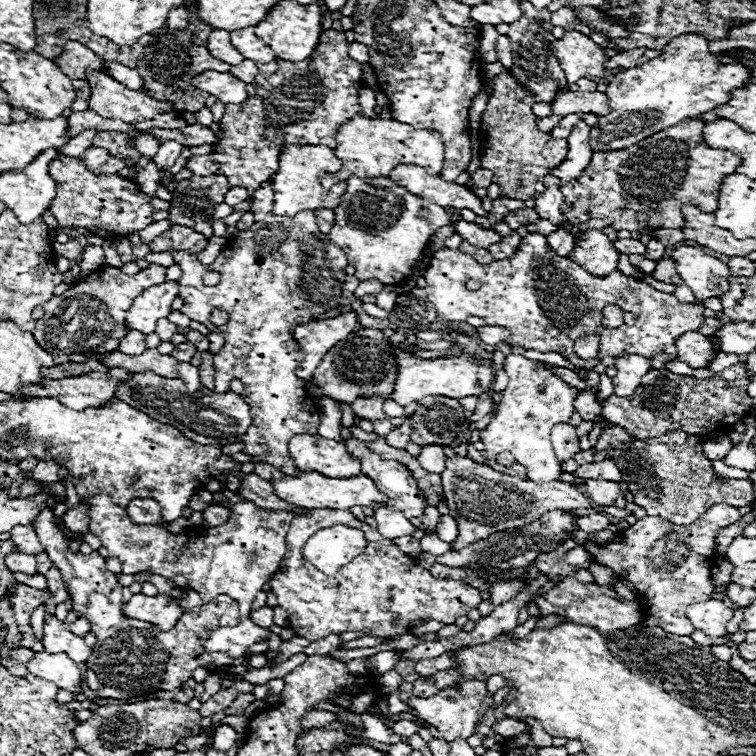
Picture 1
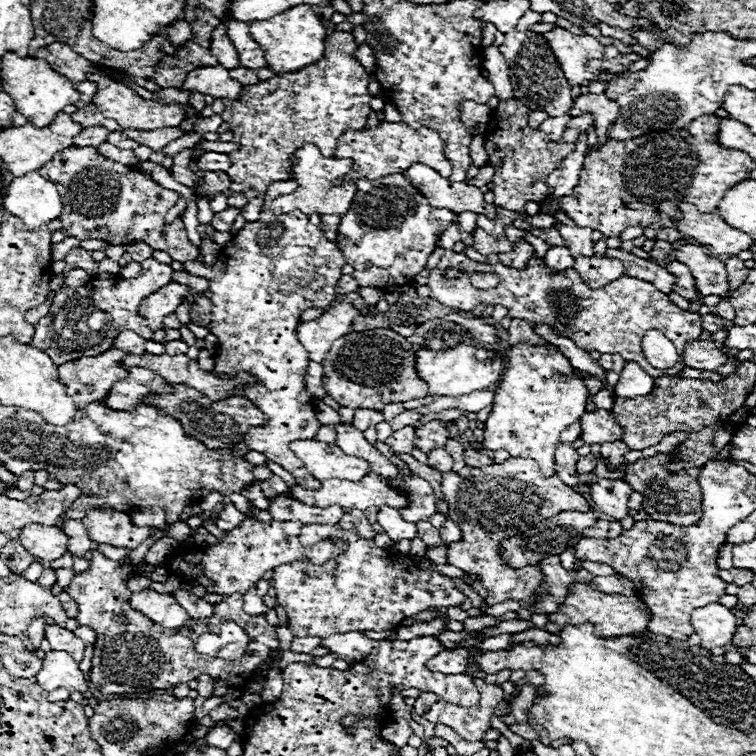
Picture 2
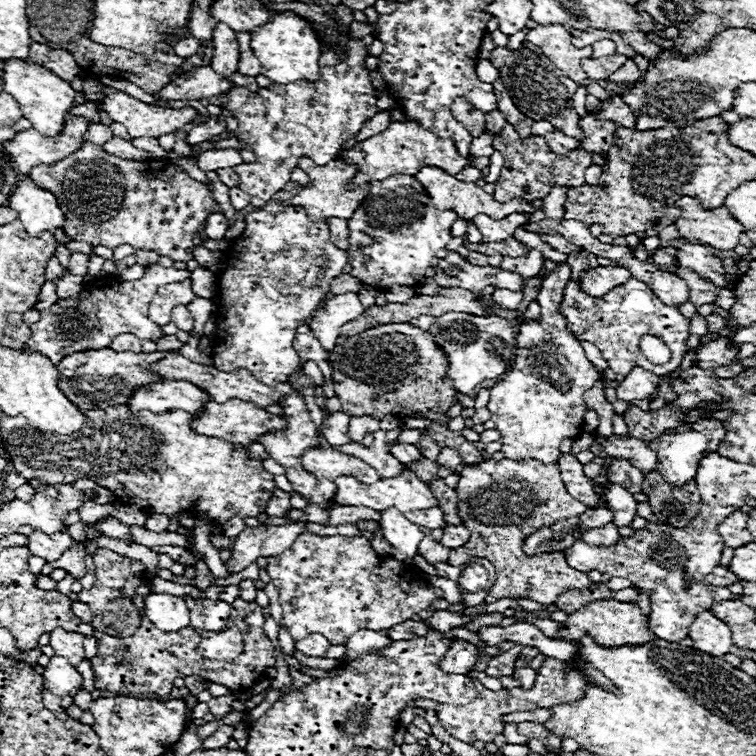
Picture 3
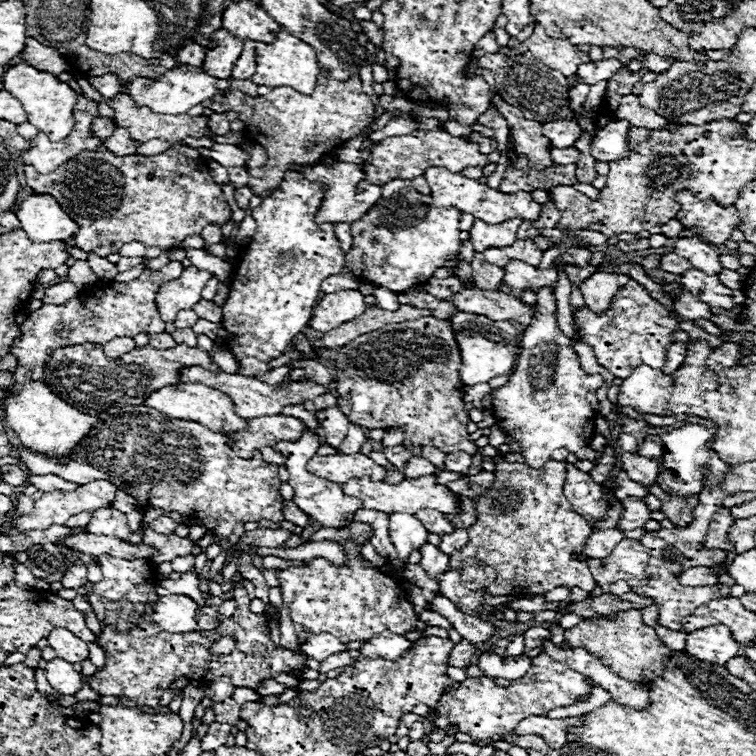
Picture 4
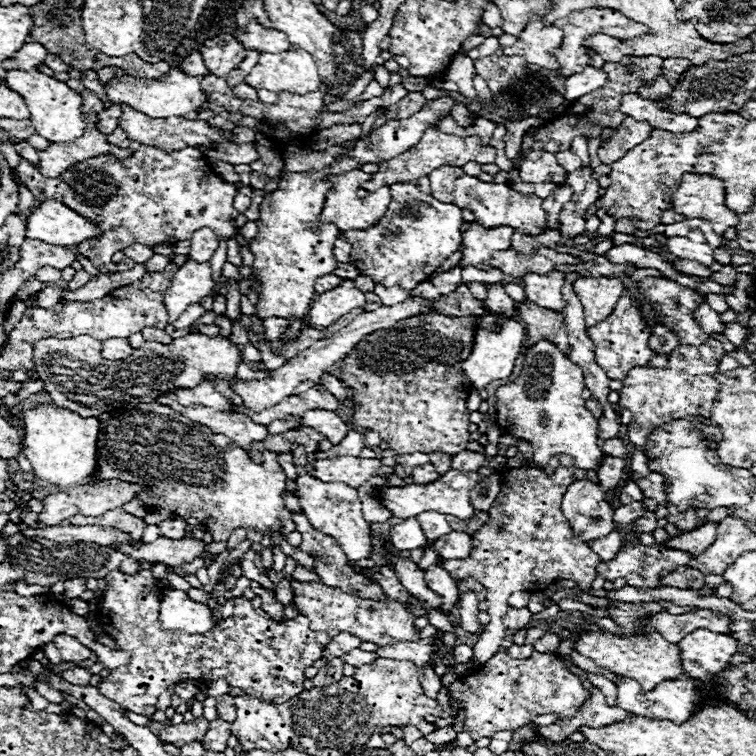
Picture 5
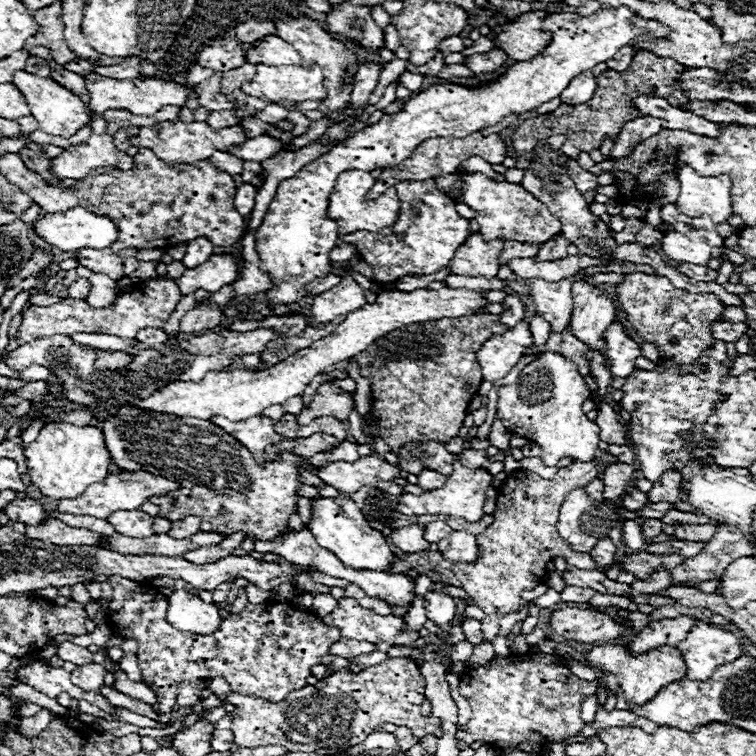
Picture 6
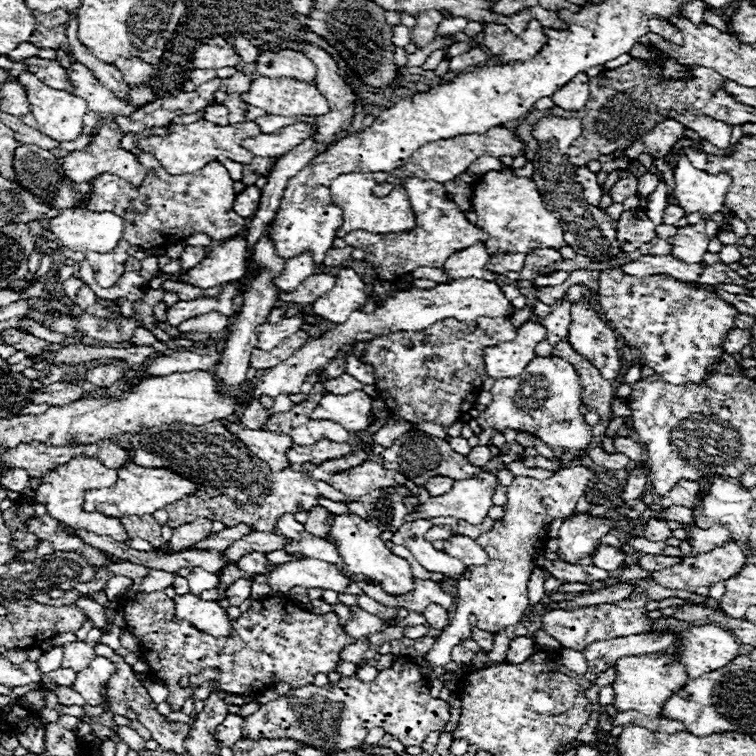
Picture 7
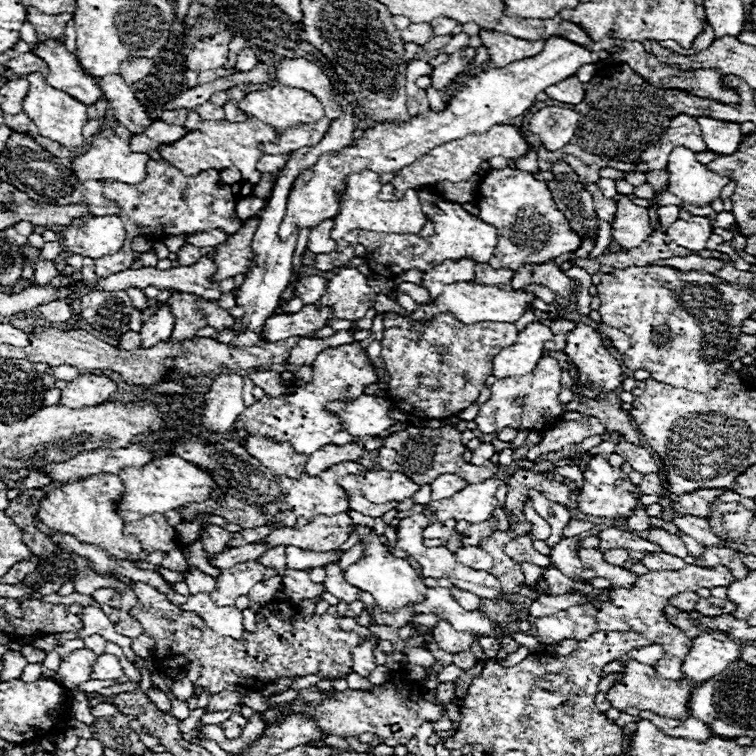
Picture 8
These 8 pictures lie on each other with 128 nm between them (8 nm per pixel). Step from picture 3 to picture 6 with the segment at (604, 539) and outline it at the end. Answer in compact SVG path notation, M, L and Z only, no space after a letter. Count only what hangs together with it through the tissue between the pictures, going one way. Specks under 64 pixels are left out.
M610 538L600 540L600 542L594 546L594 550L590 550L590 556L596 560L596 566L598 566L598 568L608 566L608 564L614 560L614 554L616 554L616 544L614 544Z

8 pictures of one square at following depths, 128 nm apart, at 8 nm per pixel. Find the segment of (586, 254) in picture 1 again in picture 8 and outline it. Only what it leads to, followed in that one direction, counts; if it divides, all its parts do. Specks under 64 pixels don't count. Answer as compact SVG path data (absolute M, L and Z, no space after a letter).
M578 322L576 324L576 328L566 336L566 348L564 348L564 354L578 366L578 372L580 372L580 382L582 384L592 384L592 386L596 386L596 388L578 388L578 384L574 384L574 392L582 392L582 394L586 394L588 398L594 398L596 394L598 394L598 390L604 390L604 392L608 392L608 390L616 390L620 384L622 384L622 380L624 380L624 372L622 372L622 364L620 364L620 360L616 360L614 356L612 356L612 352L604 346L604 342L602 342L602 334L598 332L598 330L594 330L592 326L588 326L588 324L582 324L582 322Z

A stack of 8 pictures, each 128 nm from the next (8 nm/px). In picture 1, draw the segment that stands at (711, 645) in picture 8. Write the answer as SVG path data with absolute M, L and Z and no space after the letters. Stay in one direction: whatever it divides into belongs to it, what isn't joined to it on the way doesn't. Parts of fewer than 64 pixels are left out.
M706 600L692 604L686 610L686 616L696 630L704 632L710 638L720 638L726 636L726 624L734 616L734 612L722 600Z

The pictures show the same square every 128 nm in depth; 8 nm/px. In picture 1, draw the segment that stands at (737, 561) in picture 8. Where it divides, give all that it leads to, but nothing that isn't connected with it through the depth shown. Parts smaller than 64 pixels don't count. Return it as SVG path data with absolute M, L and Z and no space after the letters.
M666 432L662 436L656 436L654 440L630 440L622 442L618 446L606 448L606 458L610 458L618 470L622 472L622 482L628 484L628 490L634 494L634 504L642 506L648 516L662 516L670 520L672 524L692 524L698 520L712 504L730 504L736 508L748 506L754 498L754 486L748 480L722 480L716 476L712 462L704 456L704 448L700 444L700 436L688 434L688 432Z

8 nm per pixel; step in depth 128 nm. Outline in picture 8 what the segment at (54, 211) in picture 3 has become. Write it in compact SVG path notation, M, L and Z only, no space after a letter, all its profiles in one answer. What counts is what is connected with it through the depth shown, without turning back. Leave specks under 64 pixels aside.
M82 216L62 230L64 248L84 258L100 258L118 252L124 238L126 230L118 216Z

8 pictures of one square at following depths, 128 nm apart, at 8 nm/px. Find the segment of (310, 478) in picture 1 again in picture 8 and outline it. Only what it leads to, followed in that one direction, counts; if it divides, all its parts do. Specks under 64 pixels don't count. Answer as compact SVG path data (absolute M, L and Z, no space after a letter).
M488 478L478 484L468 484L462 488L462 492L456 492L450 498L444 500L432 500L428 504L428 510L436 516L436 520L444 522L448 518L454 520L466 520L470 524L480 524L488 520L498 506L498 500L494 498L498 486L502 480Z

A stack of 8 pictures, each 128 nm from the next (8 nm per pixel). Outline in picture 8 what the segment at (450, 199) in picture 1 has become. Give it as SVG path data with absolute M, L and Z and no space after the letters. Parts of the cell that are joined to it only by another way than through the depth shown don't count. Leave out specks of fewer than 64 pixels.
M508 166L502 170L488 170L476 192L476 206L480 208L478 218L486 224L492 224L498 232L498 244L494 248L494 256L490 258L490 266L496 270L518 270L522 264L556 260L560 254L580 248L580 238L570 230L564 214L556 210L550 190L530 172Z

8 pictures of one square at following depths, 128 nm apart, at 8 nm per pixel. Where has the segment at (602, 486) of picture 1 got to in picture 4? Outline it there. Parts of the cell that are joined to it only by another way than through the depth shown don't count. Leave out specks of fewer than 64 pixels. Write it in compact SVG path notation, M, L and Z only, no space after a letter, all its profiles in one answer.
M624 498L620 500L624 512L622 512L622 518L618 522L618 528L620 530L634 530L634 528L642 528L648 520L650 520L650 510L648 506L640 500L640 498Z

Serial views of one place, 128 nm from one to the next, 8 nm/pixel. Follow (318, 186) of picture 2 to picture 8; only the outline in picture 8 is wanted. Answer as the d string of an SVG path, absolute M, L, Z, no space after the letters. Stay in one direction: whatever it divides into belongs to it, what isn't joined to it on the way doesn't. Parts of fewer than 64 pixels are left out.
M356 172L354 176L346 178L346 192L340 196L340 214L334 218L332 240L344 238L350 230L370 230L370 232L388 232L388 234L418 234L424 224L426 216L420 208L418 196L414 190L404 192L402 200L380 200L380 178L376 172Z

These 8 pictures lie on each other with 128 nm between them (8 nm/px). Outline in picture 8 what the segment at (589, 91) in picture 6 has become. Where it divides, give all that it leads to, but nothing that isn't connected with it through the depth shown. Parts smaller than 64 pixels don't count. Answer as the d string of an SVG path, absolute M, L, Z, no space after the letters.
M572 76L570 80L562 80L562 82L546 88L546 94L548 94L548 98L564 102L564 104L580 104L586 96L586 90L584 90L584 84L576 76Z

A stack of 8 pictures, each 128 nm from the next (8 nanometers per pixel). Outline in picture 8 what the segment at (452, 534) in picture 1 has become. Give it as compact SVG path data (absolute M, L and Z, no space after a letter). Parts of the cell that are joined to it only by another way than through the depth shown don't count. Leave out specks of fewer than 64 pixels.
M460 546L456 552L454 552L456 560L474 568L474 570L490 570L494 566L492 562L492 556L486 554L482 548L478 546Z

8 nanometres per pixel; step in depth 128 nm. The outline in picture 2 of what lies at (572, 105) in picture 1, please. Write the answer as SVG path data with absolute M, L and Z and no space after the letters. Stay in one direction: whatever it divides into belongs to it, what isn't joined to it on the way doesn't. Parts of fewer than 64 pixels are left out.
M580 94L574 98L574 106L570 108L570 116L580 116L580 114L592 114L594 124L596 124L596 134L599 144L604 144L608 138L606 128L616 120L618 116L618 104L608 100L606 94Z

